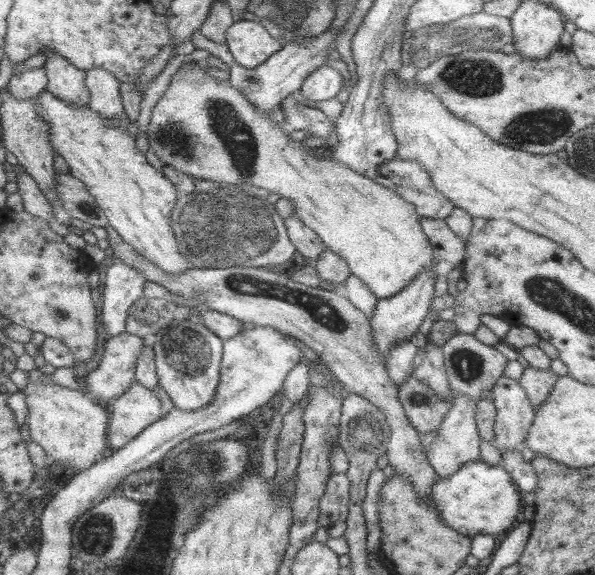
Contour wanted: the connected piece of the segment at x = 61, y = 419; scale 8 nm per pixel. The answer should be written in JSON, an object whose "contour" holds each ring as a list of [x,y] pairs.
{"contour":[[[56,383],[32,385],[22,391],[26,395],[28,429],[34,440],[49,455],[50,463],[61,469],[70,467],[76,471],[88,469],[102,458],[109,448],[107,429],[109,410],[96,404],[88,395]]]}

